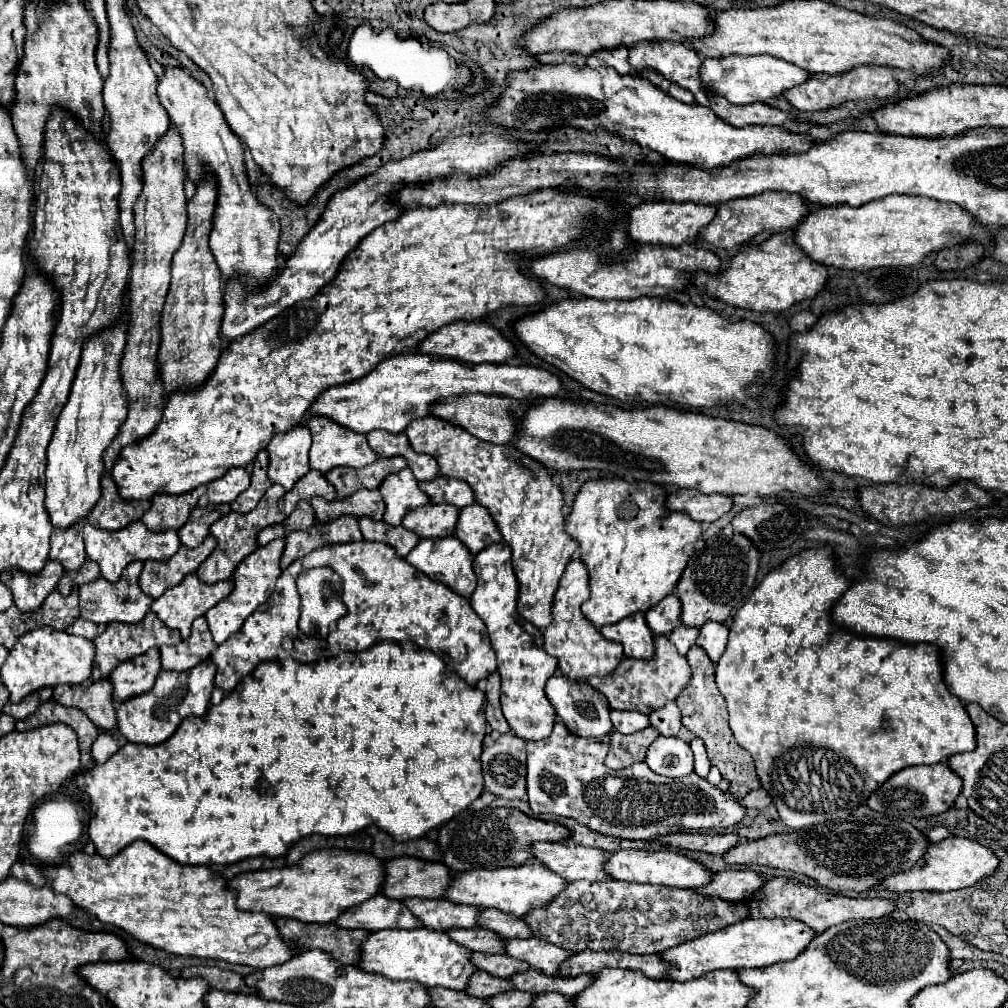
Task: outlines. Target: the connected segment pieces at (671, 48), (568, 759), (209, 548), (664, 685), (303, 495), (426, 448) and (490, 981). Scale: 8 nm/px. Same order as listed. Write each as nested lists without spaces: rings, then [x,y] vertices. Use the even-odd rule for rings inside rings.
[[[637,44],[629,50],[631,76],[655,70],[663,78],[691,90],[695,98],[705,94],[699,76],[701,60],[687,44]]]
[[[557,722],[547,738],[527,742],[527,798],[533,814],[573,818],[593,832],[627,840],[653,840],[683,828],[731,828],[745,818],[747,810],[737,798],[695,772],[685,778],[665,778],[655,774],[645,762],[611,772],[605,766],[607,746],[609,736],[575,736],[563,722]]]
[[[207,536],[197,548],[181,546],[175,556],[171,556],[165,562],[147,560],[145,568],[139,576],[139,588],[153,598],[159,598],[165,590],[177,586],[187,574],[193,574],[201,562],[213,552],[217,540],[213,536]]]
[[[655,636],[655,656],[649,660],[635,660],[635,658],[623,658],[619,666],[609,676],[591,676],[589,684],[599,690],[613,710],[637,710],[641,714],[651,714],[653,710],[665,706],[667,702],[675,700],[677,694],[687,686],[691,678],[691,668],[677,652],[677,648],[669,642],[667,636]]]
[[[309,470],[281,500],[281,512],[289,516],[299,500],[311,500],[313,496],[323,496],[327,500],[335,500],[335,488],[325,480],[325,476],[317,470]]]
[[[435,416],[413,420],[405,434],[415,452],[435,456],[439,472],[465,480],[473,488],[475,500],[491,512],[503,540],[513,550],[513,568],[519,580],[519,614],[539,630],[547,628],[559,578],[579,548],[577,540],[571,540],[565,532],[563,492],[553,482],[549,470],[513,446],[487,444]]]
[[[475,970],[467,982],[465,994],[475,996],[475,998],[491,998],[495,994],[513,990],[511,982],[505,978],[495,978],[495,976],[485,976],[485,972]]]

